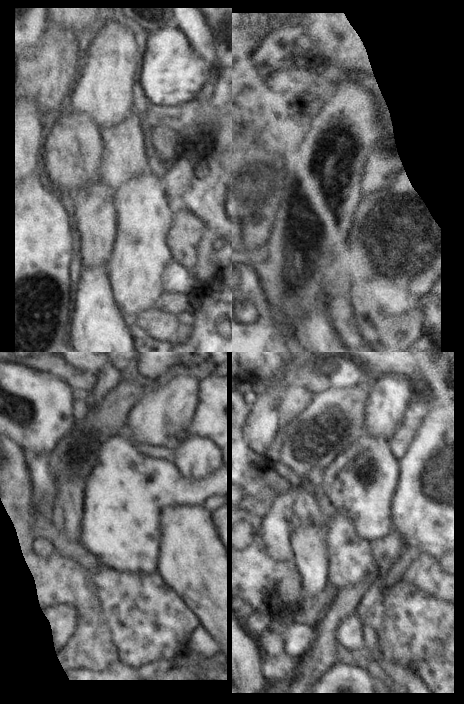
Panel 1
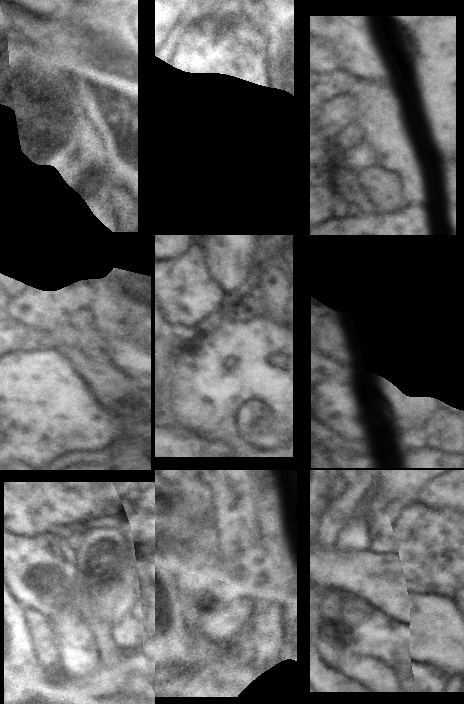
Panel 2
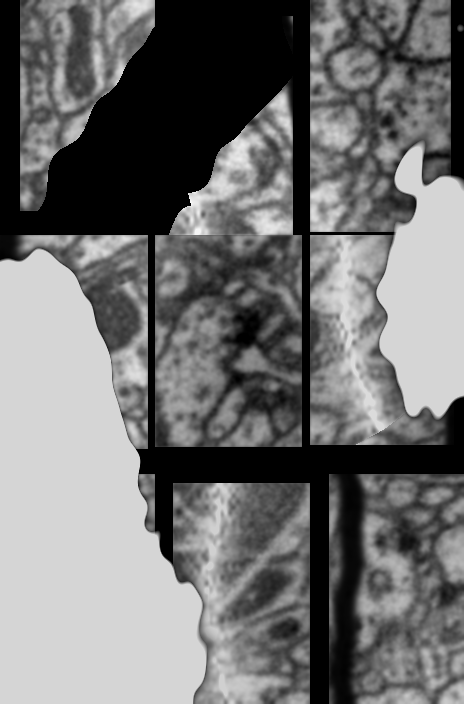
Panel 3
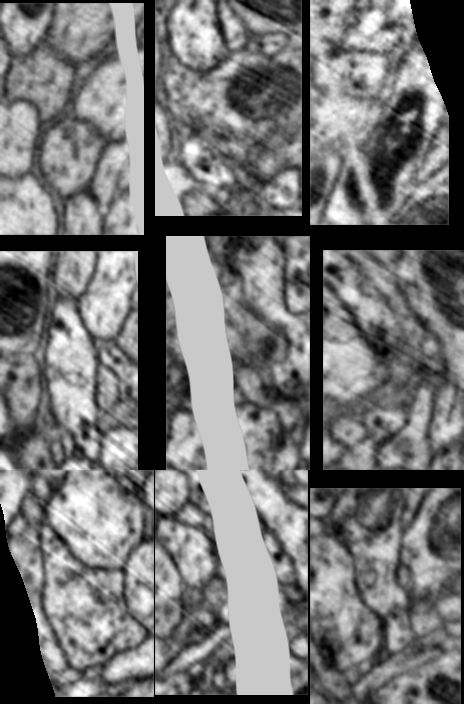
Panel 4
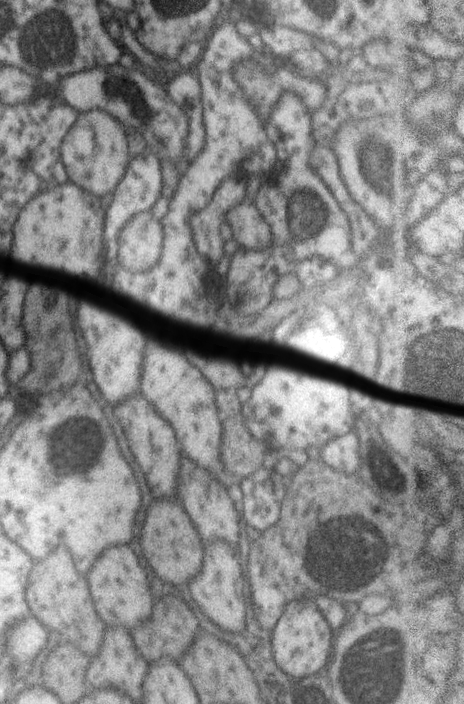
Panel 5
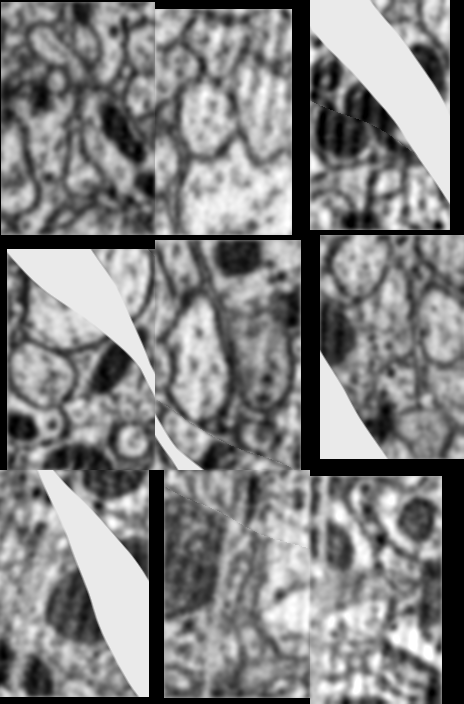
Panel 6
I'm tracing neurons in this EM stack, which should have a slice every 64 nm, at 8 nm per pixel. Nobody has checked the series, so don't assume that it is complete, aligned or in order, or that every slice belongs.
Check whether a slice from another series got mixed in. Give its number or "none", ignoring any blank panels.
none

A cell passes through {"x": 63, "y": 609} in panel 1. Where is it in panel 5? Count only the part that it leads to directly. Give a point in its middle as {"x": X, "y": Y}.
{"x": 13, "y": 153}

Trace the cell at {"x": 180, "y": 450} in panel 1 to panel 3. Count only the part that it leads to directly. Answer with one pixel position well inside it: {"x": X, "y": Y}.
{"x": 356, "y": 67}

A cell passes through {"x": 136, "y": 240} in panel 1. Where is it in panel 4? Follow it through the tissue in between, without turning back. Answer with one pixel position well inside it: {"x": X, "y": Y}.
{"x": 103, "y": 309}

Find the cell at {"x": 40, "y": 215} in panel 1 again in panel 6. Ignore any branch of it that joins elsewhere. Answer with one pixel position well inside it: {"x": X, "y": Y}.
{"x": 254, "y": 230}

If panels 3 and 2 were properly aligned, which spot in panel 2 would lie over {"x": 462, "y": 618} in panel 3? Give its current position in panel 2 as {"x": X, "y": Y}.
{"x": 253, "y": 282}

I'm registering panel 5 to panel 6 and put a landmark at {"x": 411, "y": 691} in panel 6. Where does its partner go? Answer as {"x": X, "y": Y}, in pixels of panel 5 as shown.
{"x": 301, "y": 38}

